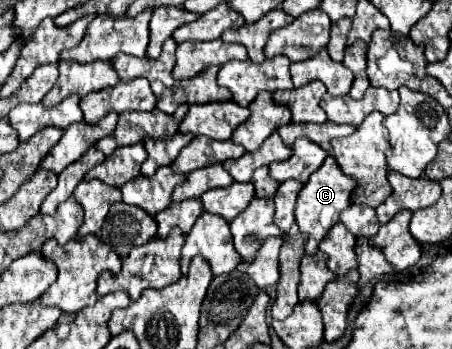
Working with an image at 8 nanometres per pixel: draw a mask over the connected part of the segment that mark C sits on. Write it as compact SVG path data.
M331 156L323 162L323 166L317 172L311 174L309 182L299 192L297 208L295 208L297 226L309 238L307 244L305 244L307 254L317 252L321 238L325 238L325 234L331 230L331 220L333 220L333 224L339 222L339 212L349 206L349 196L355 188L357 188L357 184L353 184L353 180L349 180L349 176L345 176L341 172L341 168L337 168L337 162Z

